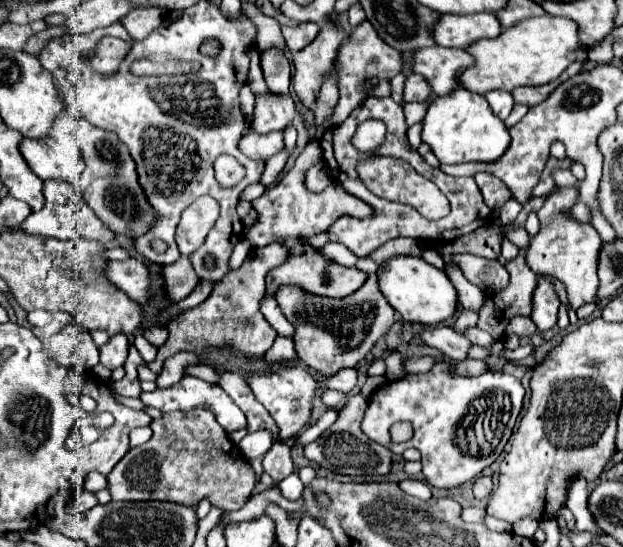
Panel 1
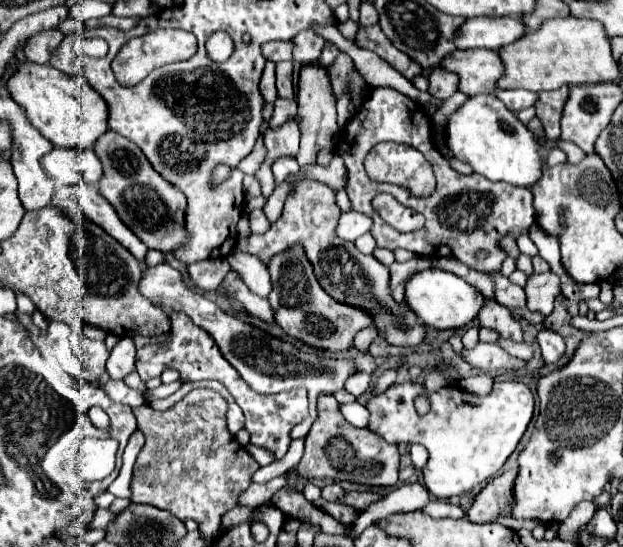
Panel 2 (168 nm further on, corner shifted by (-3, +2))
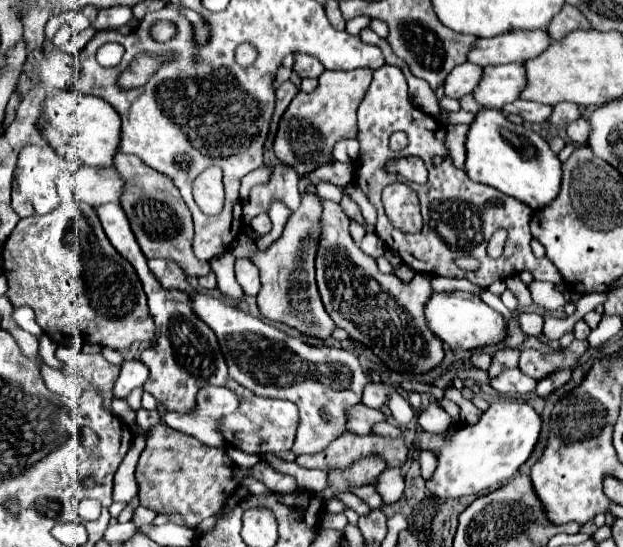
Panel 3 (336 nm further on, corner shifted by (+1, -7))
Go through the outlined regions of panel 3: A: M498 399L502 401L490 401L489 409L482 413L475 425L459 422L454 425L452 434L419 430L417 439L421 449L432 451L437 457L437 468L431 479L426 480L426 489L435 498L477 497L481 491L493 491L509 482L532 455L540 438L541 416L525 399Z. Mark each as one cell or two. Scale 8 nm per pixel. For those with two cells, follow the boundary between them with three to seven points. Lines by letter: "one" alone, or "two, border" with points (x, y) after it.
A: one

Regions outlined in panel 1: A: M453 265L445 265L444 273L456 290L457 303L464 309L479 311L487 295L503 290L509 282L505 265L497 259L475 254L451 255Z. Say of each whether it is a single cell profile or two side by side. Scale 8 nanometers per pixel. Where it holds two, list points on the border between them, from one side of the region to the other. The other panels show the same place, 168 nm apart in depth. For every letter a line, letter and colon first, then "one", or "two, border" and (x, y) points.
A: two, border (453, 264), (471, 283), (487, 294)

